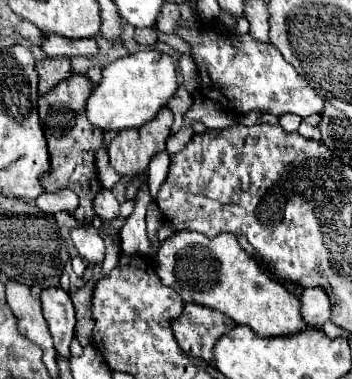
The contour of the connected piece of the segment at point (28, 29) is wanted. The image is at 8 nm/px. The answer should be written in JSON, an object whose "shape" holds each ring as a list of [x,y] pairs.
{"shape":[[[21,21],[21,23],[17,25],[17,31],[19,31],[19,35],[25,37],[29,43],[33,43],[33,45],[39,45],[39,43],[41,43],[43,33],[41,33],[41,29],[37,29],[33,23]]]}

